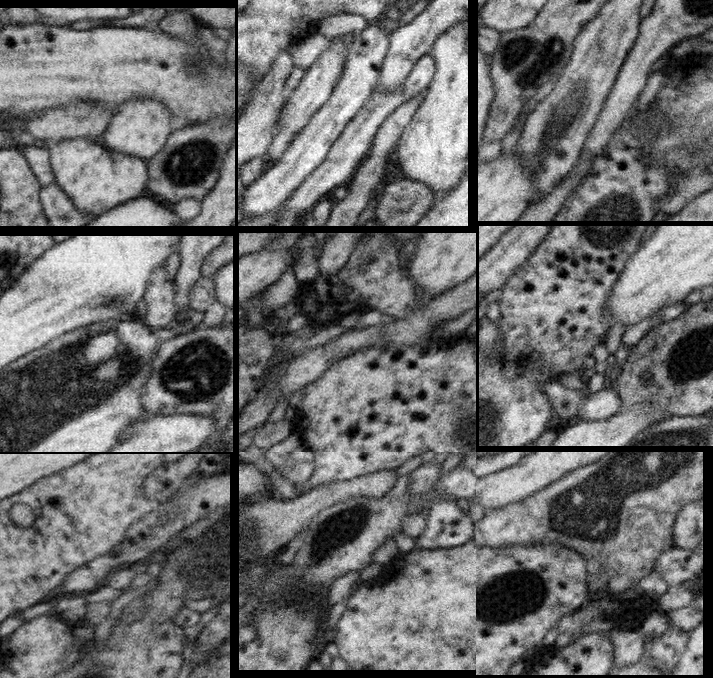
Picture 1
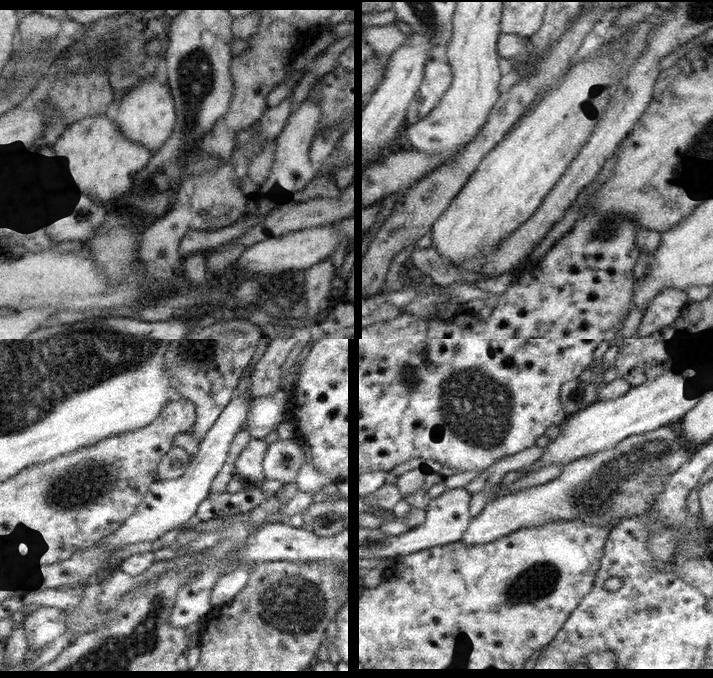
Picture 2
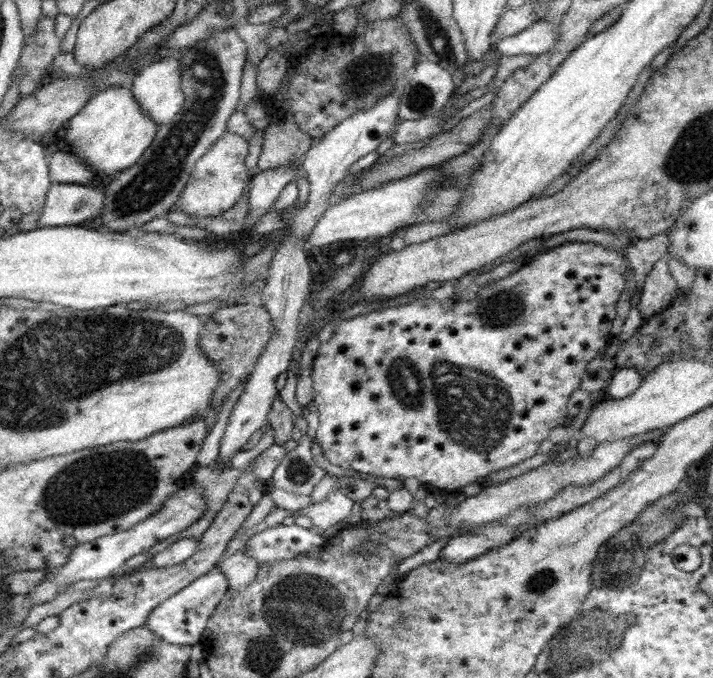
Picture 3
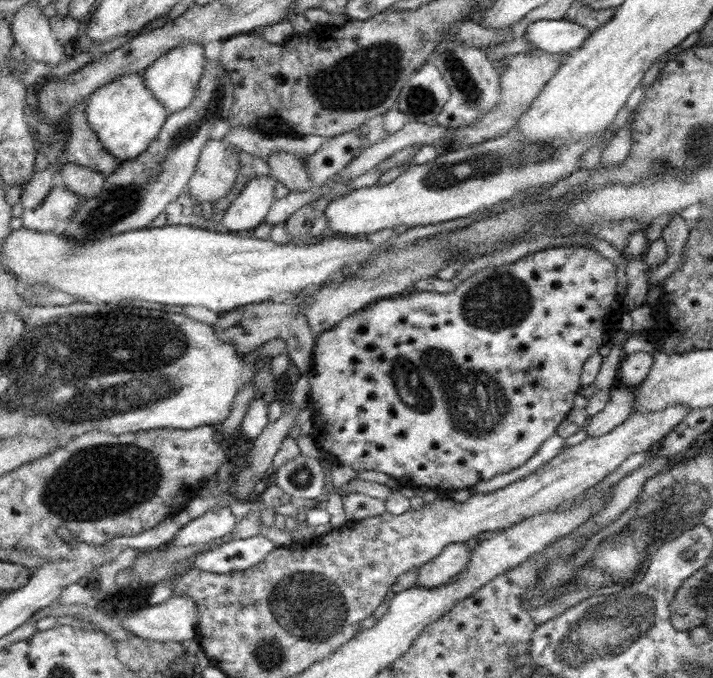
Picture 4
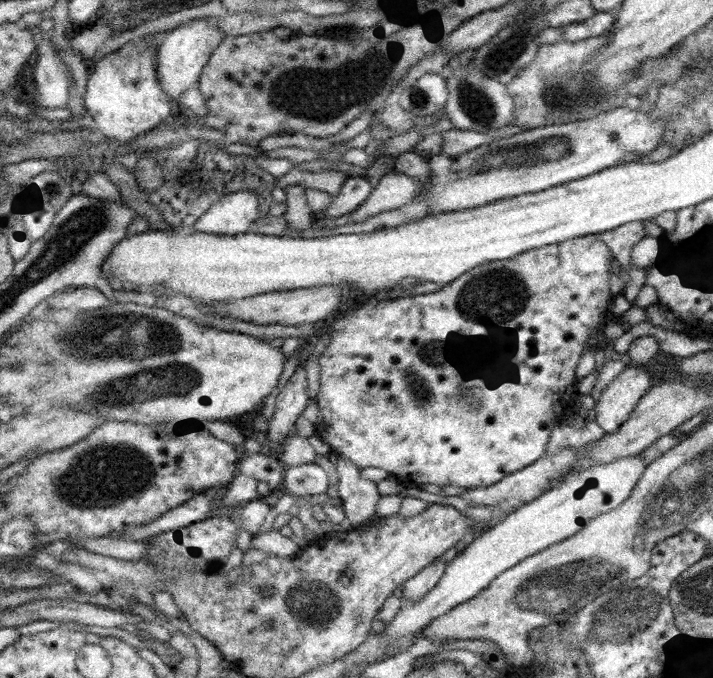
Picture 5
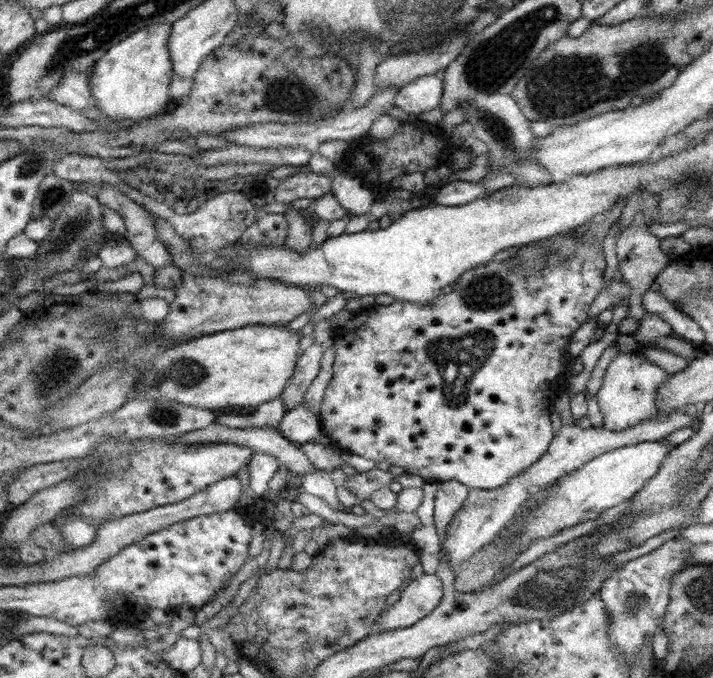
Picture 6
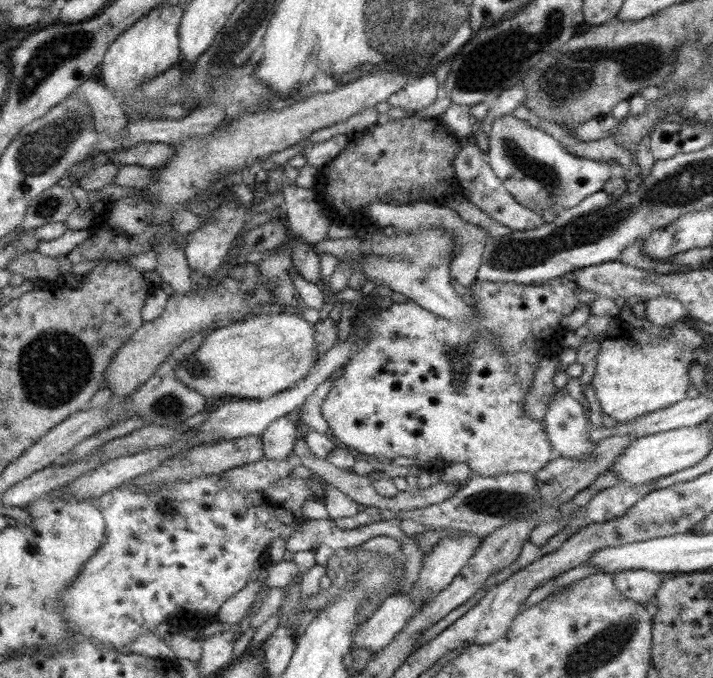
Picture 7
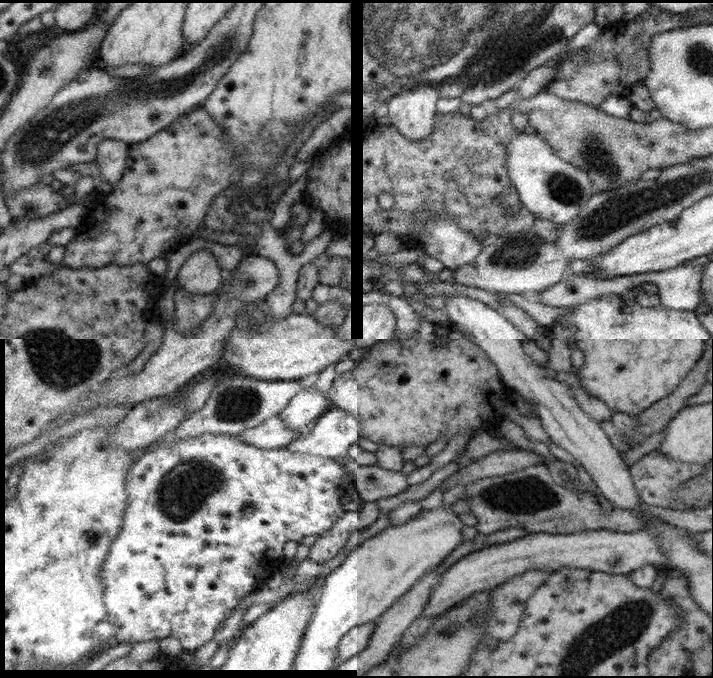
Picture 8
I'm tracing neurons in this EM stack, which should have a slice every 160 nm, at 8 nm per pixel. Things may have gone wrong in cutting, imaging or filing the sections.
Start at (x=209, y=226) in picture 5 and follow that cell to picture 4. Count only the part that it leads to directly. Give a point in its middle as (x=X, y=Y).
(x=250, y=212)

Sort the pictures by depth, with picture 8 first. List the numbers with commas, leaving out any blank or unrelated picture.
8, 7, 6, 5, 4, 3, 2, 1

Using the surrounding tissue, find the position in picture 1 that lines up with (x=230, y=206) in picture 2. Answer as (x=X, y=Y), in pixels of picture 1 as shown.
(x=229, y=204)

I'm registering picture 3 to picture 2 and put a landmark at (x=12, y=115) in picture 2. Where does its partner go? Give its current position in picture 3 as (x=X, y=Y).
(x=15, y=106)

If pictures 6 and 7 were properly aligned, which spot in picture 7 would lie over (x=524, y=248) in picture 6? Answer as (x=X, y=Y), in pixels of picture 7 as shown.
(x=524, y=248)

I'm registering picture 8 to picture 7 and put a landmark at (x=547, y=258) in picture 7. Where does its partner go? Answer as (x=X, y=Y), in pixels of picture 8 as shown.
(x=553, y=261)

